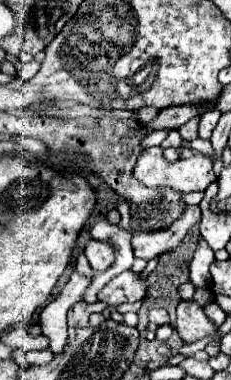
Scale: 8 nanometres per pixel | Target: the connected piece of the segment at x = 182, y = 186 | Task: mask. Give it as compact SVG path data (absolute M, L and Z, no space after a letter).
M159 147L141 151L133 169L133 177L137 177L137 181L143 185L169 187L177 193L205 191L209 183L215 181L213 163L209 157L191 155L177 159L175 163L167 163Z

